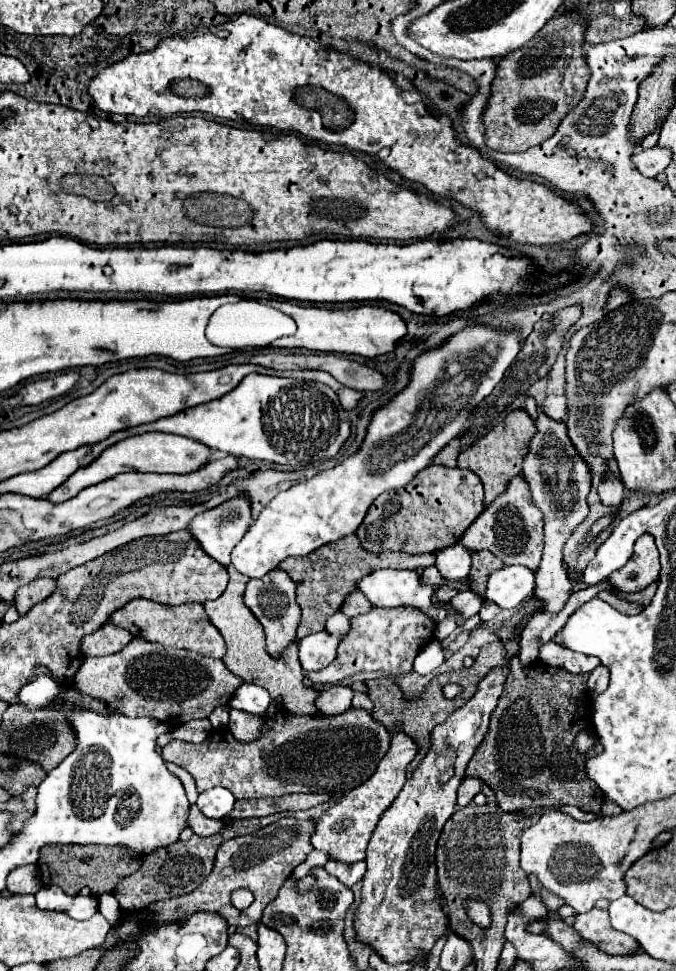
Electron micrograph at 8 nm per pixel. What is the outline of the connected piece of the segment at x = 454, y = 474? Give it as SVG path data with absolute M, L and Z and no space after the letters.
M430 466L424 474L418 474L402 490L390 490L380 494L370 506L356 536L364 550L386 552L402 550L408 554L436 552L452 542L458 542L464 530L484 510L484 488L480 478L472 470Z

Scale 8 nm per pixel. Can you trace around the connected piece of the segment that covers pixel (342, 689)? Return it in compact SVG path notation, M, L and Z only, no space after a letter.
M334 684L334 686L320 688L320 698L316 704L320 706L320 712L324 716L338 716L352 708L352 698L354 698L354 692L348 686Z

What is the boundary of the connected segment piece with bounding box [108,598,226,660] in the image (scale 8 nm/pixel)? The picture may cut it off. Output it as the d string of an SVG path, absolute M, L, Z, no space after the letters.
M136 598L130 600L126 606L118 608L110 620L110 624L128 630L134 638L144 638L148 642L158 642L162 646L174 646L184 650L194 650L208 658L222 660L226 654L226 644L222 634L216 630L216 626L208 620L202 604L178 604L178 606L164 606L154 600Z

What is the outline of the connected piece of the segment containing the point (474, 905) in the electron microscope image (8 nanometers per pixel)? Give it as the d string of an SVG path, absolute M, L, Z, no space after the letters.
M468 900L466 902L466 908L468 908L468 916L472 918L472 922L480 924L480 928L488 928L488 924L492 922L490 920L490 910L484 902L478 902L478 900Z

